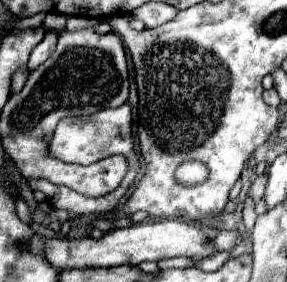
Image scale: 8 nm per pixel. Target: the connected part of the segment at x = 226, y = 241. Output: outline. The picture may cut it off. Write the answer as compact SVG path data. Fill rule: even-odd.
M219 232L213 240L213 246L215 246L215 250L231 250L233 246L235 246L235 242L237 242L237 238L239 238L239 234L237 232Z

